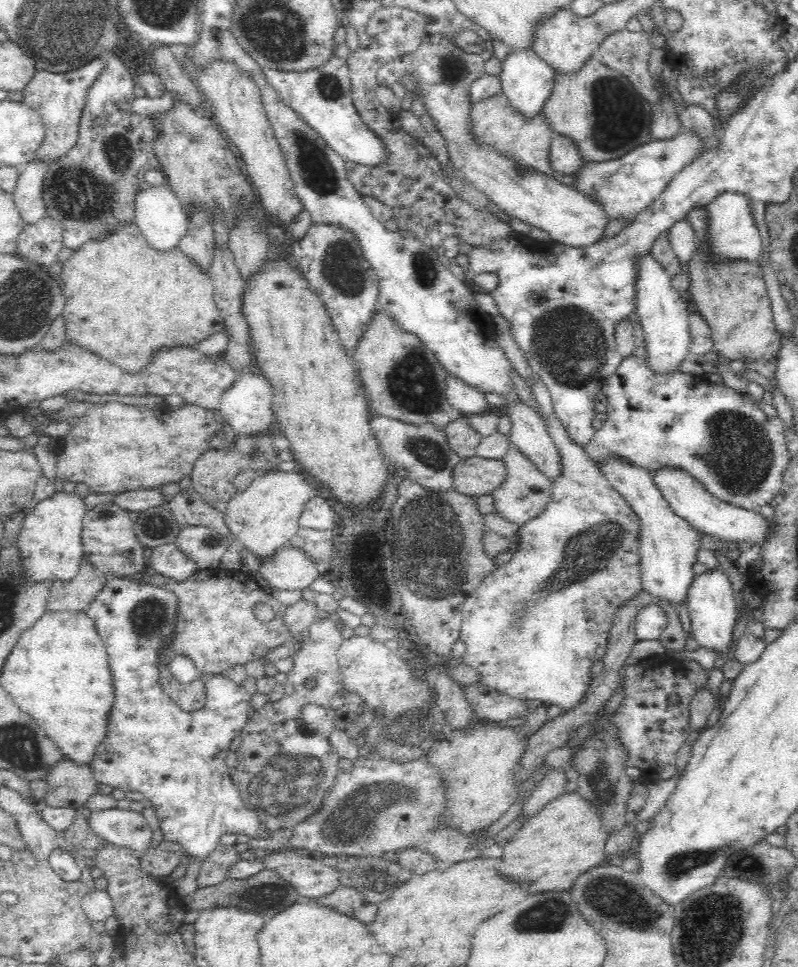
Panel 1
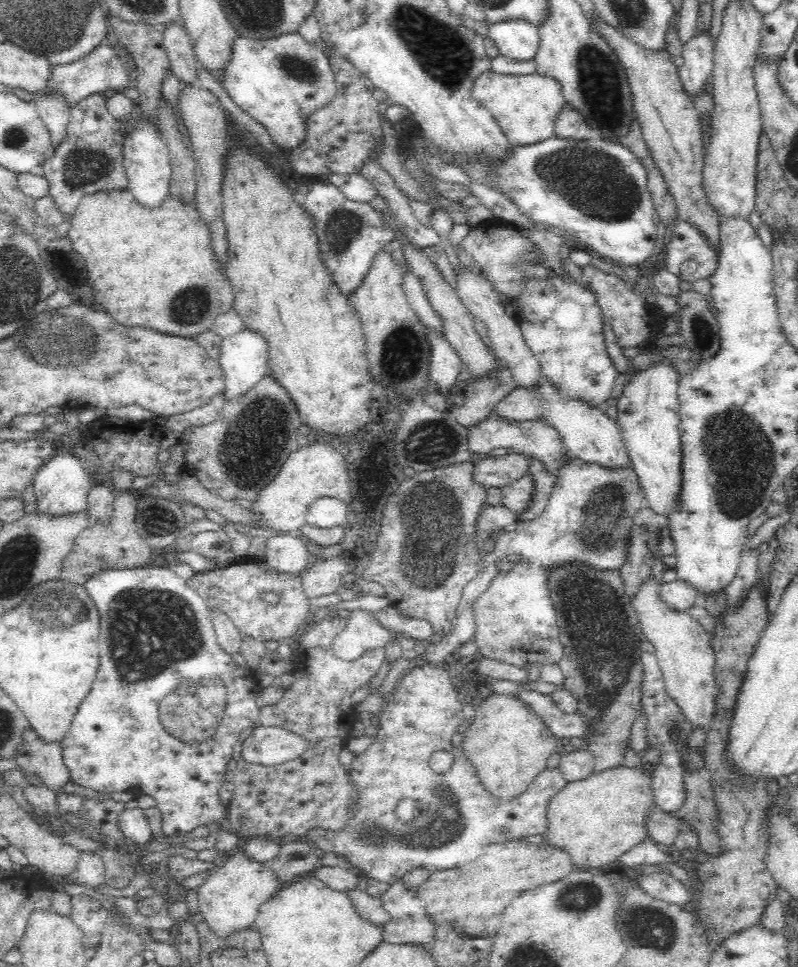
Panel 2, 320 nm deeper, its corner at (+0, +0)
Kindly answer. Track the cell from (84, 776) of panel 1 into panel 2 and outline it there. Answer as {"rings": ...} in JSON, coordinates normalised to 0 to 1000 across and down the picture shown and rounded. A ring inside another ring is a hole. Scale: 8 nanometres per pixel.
{"rings":[[[43,755],[30,757],[30,771],[18,782],[30,801],[53,805],[55,812],[73,819],[89,808],[86,794],[80,790],[76,769],[54,766]]]}

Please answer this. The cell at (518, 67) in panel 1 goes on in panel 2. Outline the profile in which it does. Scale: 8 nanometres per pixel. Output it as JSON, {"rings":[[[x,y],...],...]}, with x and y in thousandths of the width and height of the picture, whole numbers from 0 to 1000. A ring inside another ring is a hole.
{"rings":[[[658,21],[614,24],[613,38],[625,50],[627,57],[645,64],[665,64],[677,48],[674,29]]]}

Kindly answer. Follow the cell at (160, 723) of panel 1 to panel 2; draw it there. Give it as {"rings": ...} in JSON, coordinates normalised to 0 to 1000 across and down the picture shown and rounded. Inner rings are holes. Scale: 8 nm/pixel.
{"rings":[[[157,587],[157,588],[134,588],[133,590],[120,594],[107,602],[107,609],[118,622],[118,625],[124,631],[125,639],[125,693],[123,693],[123,703],[118,705],[118,711],[113,714],[113,720],[103,726],[98,740],[93,743],[88,749],[85,759],[78,763],[75,767],[78,772],[78,783],[80,783],[80,790],[86,794],[89,799],[89,808],[114,816],[117,821],[134,823],[142,819],[175,817],[180,821],[187,821],[195,827],[194,835],[202,840],[202,862],[211,865],[211,867],[226,867],[226,865],[234,865],[238,860],[243,860],[248,854],[258,854],[263,850],[278,850],[286,842],[288,842],[288,832],[286,822],[279,818],[279,811],[282,809],[286,788],[292,782],[292,772],[294,768],[301,768],[308,759],[312,751],[323,745],[326,740],[325,731],[322,730],[320,720],[327,713],[322,700],[322,695],[316,691],[305,691],[293,685],[291,678],[283,677],[276,667],[273,667],[269,649],[264,642],[263,632],[261,626],[253,623],[253,617],[242,608],[233,606],[231,600],[226,600],[216,590],[216,587]],[[263,699],[273,699],[276,704],[282,706],[283,718],[283,732],[281,734],[281,743],[272,751],[266,762],[248,767],[248,769],[237,769],[237,767],[227,767],[223,763],[216,763],[213,757],[206,755],[206,751],[198,747],[201,743],[199,729],[206,720],[213,718],[213,715],[223,709],[221,703],[251,703],[251,701],[263,701]]]}

